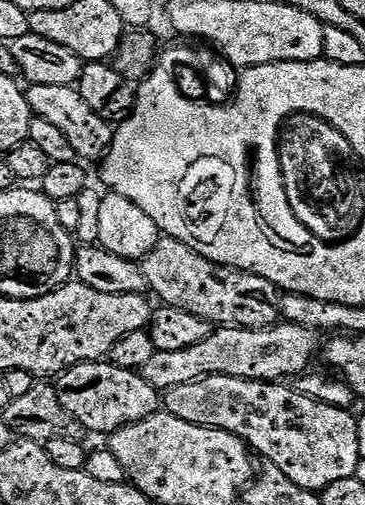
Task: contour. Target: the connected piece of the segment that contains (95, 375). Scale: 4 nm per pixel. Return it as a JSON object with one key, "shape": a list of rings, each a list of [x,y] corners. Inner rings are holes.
{"shape":[[[111,362],[78,364],[62,382],[59,388],[62,405],[90,433],[113,434],[140,425],[137,423],[151,417],[163,404],[158,389],[150,386],[140,373],[115,367]]]}

